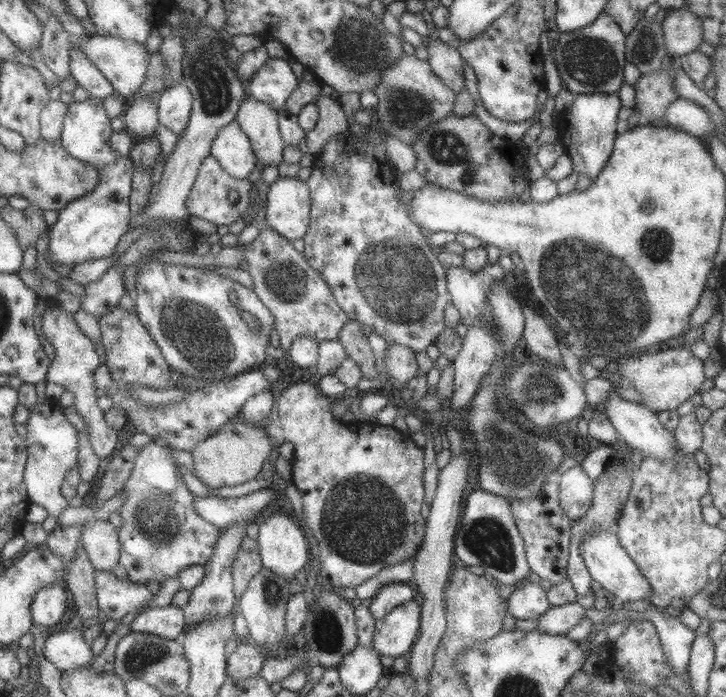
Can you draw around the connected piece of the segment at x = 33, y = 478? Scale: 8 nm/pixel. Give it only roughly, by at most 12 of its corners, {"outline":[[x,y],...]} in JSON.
{"outline":[[53,398],[30,408],[25,477],[58,520],[80,466],[81,428]]}

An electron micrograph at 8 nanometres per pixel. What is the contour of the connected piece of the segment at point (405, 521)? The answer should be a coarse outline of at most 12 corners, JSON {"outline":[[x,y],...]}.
{"outline":[[292,381],[265,423],[322,581],[358,588],[425,544],[426,450]]}

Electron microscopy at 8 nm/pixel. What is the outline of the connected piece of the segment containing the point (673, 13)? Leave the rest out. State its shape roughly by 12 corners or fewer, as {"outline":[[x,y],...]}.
{"outline":[[686,6],[670,10],[662,24],[671,56],[698,51],[702,21]]}

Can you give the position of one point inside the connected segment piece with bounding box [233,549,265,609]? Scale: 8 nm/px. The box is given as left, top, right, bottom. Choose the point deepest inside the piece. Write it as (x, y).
(248, 565)

